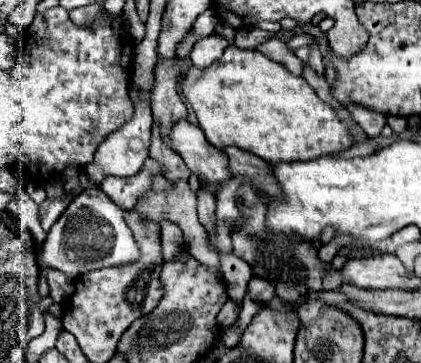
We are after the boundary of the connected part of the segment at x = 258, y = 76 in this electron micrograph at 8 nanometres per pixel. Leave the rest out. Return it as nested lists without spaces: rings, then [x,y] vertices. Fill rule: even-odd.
[[[229,44],[223,56],[215,60],[211,66],[207,68],[191,66],[183,74],[181,92],[193,106],[199,120],[199,128],[205,132],[207,140],[215,148],[223,150],[227,146],[237,146],[263,158],[271,166],[279,162],[313,160],[325,154],[341,152],[353,144],[349,130],[341,124],[335,110],[315,94],[315,90],[305,82],[305,78],[293,76],[281,64],[269,60],[257,50],[243,50]]]

